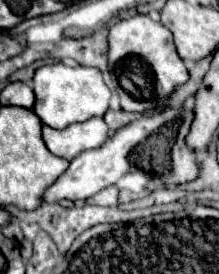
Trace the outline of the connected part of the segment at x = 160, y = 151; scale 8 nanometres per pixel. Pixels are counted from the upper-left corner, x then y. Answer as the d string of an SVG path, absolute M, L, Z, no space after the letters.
M183 102L181 106L165 106L163 110L151 112L141 116L139 120L133 120L125 126L121 126L107 142L95 150L81 152L75 160L71 160L71 166L67 172L45 190L45 202L59 202L61 198L69 200L85 200L99 190L113 186L121 176L133 170L145 170L161 174L165 184L185 184L199 176L199 162L195 156L195 150L191 150L185 144L185 136L189 134L189 126L193 122L193 102Z

